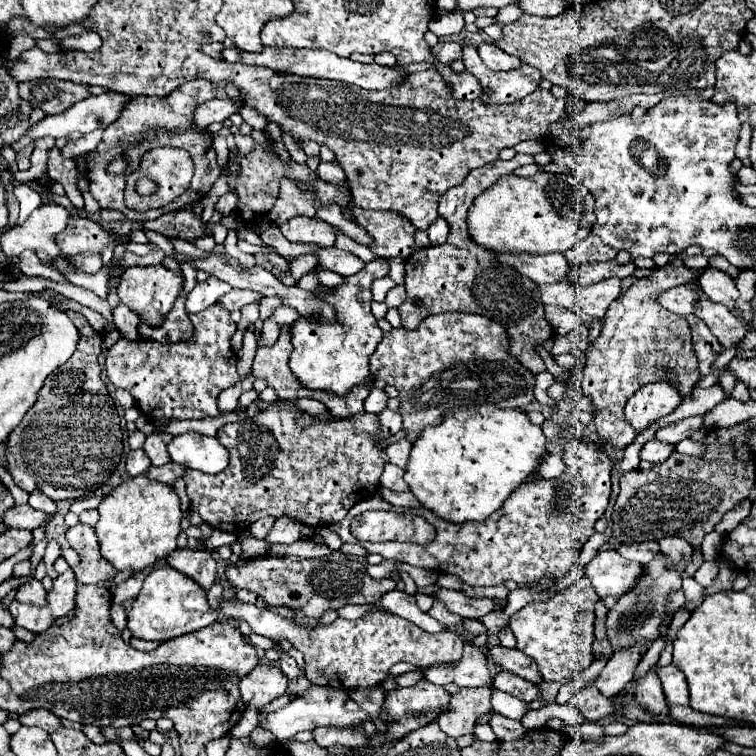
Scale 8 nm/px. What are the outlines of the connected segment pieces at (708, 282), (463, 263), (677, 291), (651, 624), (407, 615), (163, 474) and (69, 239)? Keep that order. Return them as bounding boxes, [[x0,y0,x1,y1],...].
[[698,269,738,307],[398,153,554,375],[658,285,698,317],[606,555,686,651],[380,589,446,631],[148,463,188,485],[56,219,118,255]]

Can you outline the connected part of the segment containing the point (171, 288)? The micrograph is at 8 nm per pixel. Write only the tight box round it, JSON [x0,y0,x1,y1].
[118,265,184,327]

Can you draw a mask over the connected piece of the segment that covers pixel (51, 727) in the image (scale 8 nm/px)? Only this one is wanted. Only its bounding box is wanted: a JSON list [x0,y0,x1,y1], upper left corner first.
[18,709,62,733]

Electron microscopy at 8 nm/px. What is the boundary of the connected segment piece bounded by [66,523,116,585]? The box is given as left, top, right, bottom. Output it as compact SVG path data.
M76 525L66 531L66 541L72 549L78 551L80 563L72 569L78 583L100 583L112 579L116 569L100 555L100 543L96 539L96 531L90 525Z

